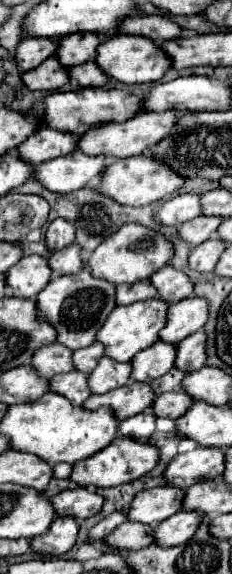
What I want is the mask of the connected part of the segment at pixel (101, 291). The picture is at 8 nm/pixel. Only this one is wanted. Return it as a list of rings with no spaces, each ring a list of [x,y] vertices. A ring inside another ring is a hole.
[[[87,269],[67,277],[53,275],[47,287],[37,295],[35,307],[37,307],[37,319],[47,321],[49,325],[55,327],[57,341],[67,349],[75,351],[95,341],[95,333],[99,325],[103,325],[111,309],[115,309],[115,285],[91,277]]]

